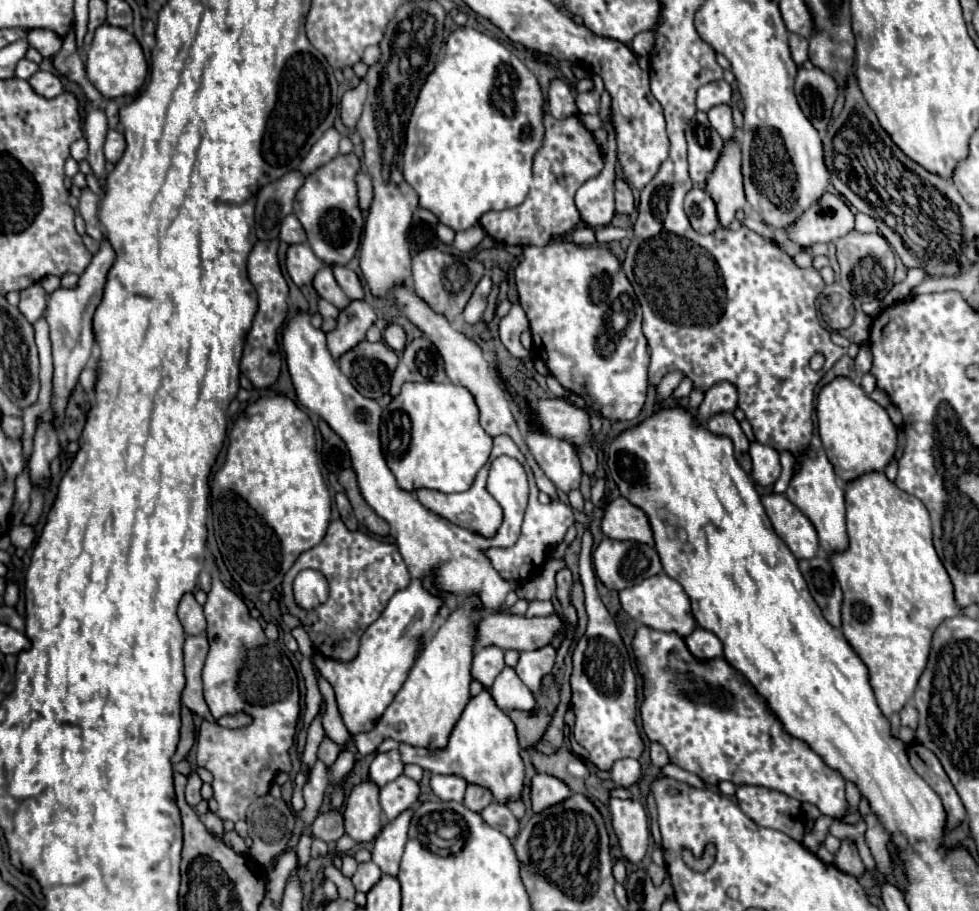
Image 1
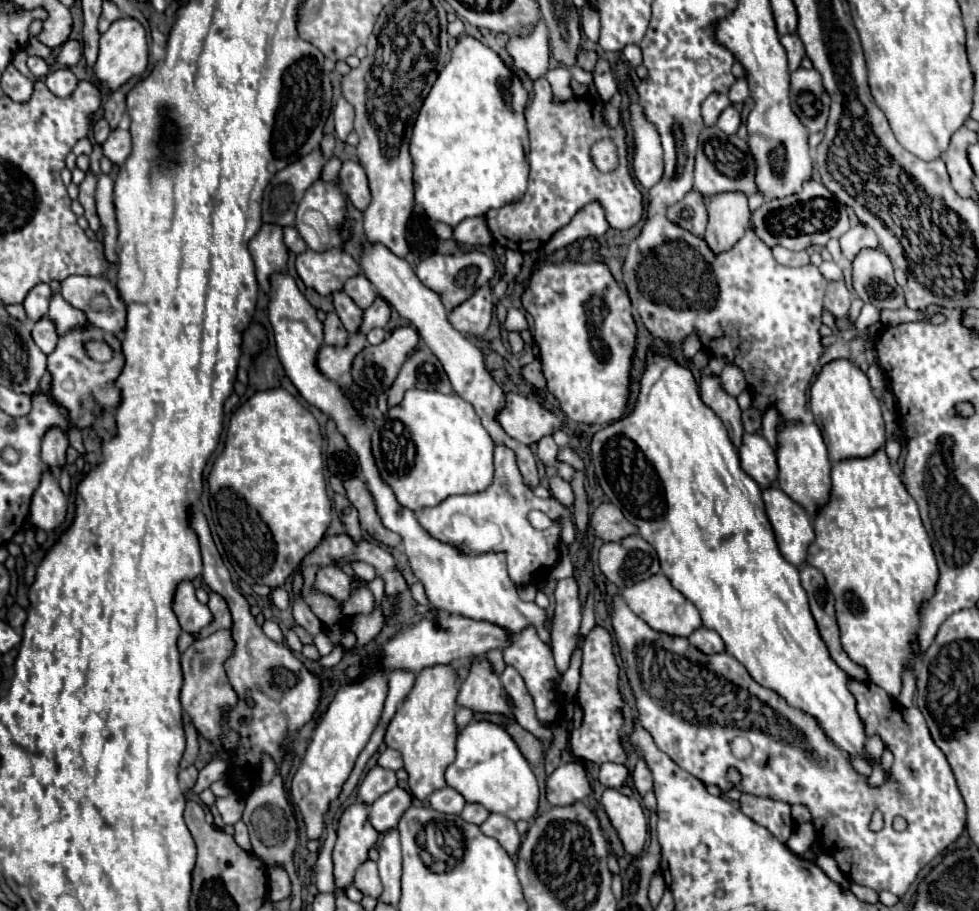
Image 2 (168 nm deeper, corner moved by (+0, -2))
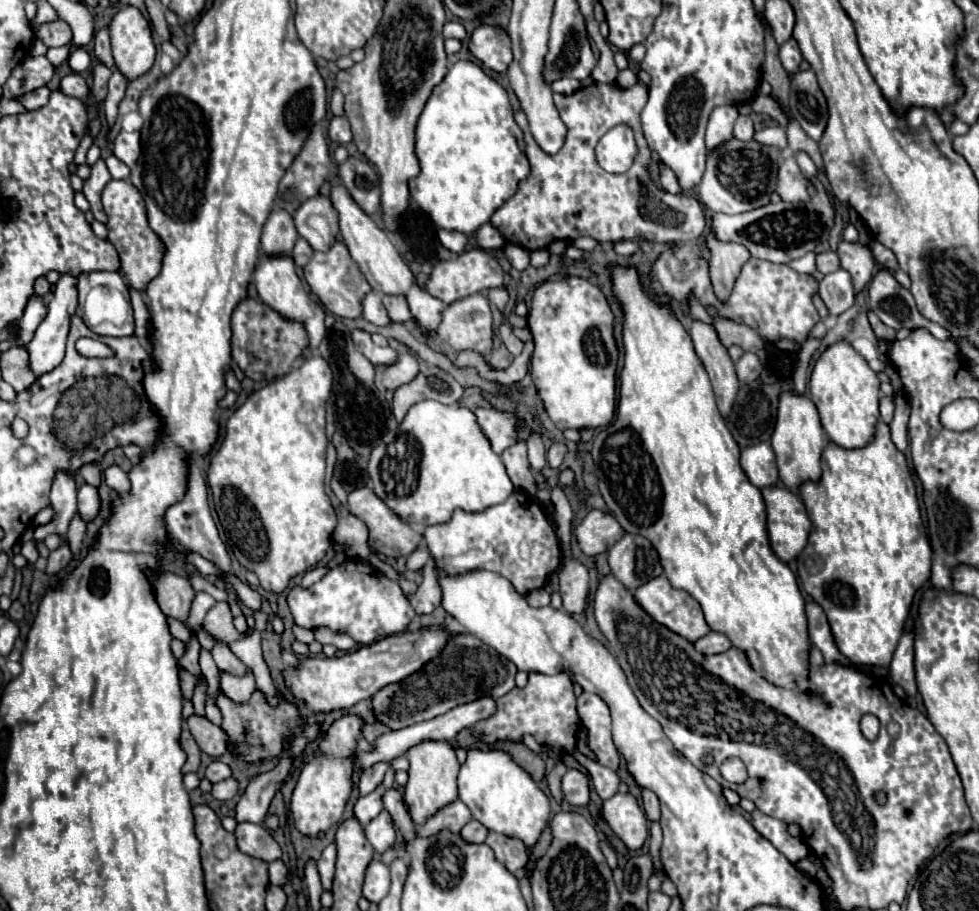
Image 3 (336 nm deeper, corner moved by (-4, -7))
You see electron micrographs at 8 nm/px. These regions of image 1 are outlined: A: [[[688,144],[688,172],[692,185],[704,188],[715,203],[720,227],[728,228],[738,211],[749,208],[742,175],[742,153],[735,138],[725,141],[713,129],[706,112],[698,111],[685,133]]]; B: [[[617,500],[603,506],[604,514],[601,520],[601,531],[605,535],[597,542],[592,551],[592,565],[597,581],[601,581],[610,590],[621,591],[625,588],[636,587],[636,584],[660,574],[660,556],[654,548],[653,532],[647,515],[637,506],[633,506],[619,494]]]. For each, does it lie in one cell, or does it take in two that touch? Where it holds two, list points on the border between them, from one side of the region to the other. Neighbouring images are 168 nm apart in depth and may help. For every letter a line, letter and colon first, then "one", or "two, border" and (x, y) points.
A: two, border (726, 141), (716, 164), (703, 187)
B: two, border (605, 537), (617, 540), (632, 539), (653, 545)

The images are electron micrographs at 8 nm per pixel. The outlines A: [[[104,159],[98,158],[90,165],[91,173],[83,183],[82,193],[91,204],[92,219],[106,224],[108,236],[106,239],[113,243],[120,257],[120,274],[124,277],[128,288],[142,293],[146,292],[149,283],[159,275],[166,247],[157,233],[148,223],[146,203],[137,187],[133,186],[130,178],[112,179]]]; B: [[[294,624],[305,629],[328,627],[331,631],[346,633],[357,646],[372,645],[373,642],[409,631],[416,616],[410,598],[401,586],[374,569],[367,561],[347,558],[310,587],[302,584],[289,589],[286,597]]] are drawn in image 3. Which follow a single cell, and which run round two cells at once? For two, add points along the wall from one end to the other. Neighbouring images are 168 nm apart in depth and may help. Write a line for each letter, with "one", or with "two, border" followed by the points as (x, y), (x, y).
A: two, border (111, 178), (101, 191), (101, 205), (106, 214), (106, 223)
B: one

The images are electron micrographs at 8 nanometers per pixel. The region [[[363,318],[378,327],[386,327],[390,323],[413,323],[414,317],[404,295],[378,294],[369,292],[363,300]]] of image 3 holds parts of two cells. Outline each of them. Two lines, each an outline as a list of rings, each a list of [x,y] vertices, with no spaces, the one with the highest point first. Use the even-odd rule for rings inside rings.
[[[375,290],[369,292],[363,300],[363,318],[378,327],[386,327],[392,323],[388,315],[387,309],[383,306],[382,294],[378,294]]]
[[[382,294],[382,302],[392,322],[404,325],[409,324],[407,321],[410,321],[410,324],[413,323],[414,317],[404,295]]]

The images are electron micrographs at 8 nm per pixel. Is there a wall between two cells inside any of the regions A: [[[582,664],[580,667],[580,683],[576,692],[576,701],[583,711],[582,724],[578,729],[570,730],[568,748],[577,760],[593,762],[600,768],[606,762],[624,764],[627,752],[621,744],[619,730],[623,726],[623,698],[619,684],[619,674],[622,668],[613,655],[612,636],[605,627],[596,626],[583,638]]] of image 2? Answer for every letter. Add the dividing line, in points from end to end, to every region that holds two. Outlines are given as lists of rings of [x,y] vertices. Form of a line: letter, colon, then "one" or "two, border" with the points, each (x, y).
A: one

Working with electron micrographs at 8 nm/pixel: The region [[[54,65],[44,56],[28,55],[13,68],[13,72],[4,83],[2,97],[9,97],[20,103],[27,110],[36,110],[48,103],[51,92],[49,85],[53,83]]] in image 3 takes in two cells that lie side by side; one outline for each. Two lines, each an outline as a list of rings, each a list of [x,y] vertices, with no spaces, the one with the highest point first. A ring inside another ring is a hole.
[[[28,55],[13,68],[13,72],[4,83],[2,97],[15,101],[40,87],[53,83],[54,65],[44,56]]]
[[[49,85],[40,87],[40,89],[36,89],[28,95],[21,96],[18,101],[20,101],[27,110],[36,110],[48,103],[51,92]]]

